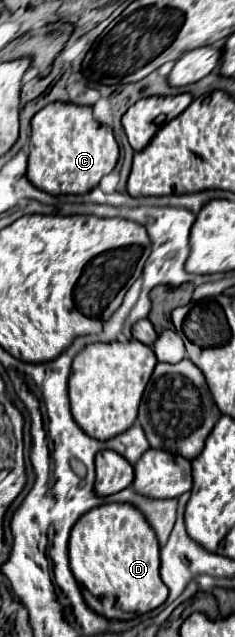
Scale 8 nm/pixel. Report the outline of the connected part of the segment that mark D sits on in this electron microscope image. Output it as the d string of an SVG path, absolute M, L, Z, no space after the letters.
M108 503L104 507L96 507L94 511L88 511L78 519L70 533L68 541L68 557L70 557L70 569L76 577L82 597L86 605L106 617L106 619L118 619L128 621L138 615L144 615L156 607L160 607L168 597L168 587L160 579L160 557L158 557L158 541L152 531L152 527L142 519L142 513L136 507L130 507L128 503Z

